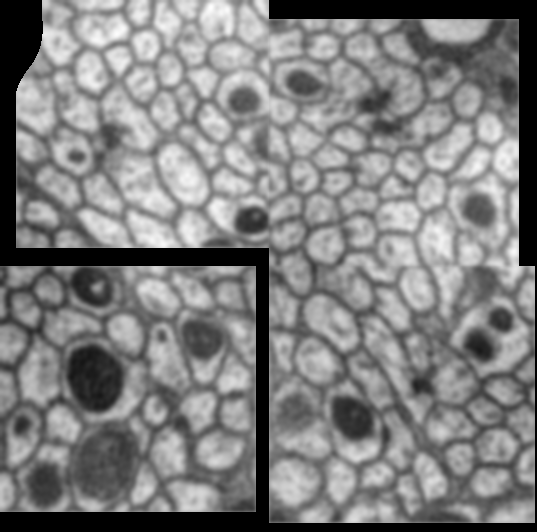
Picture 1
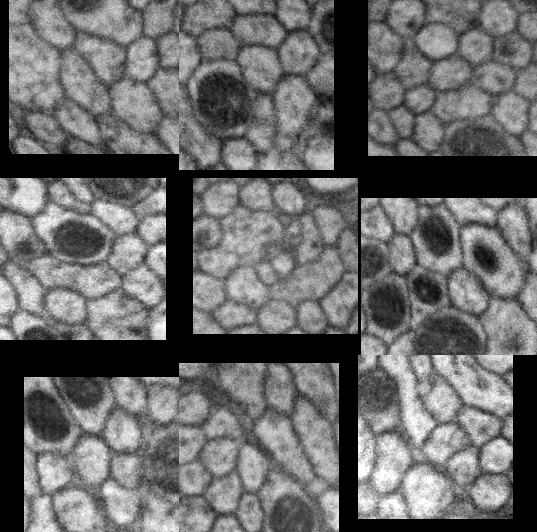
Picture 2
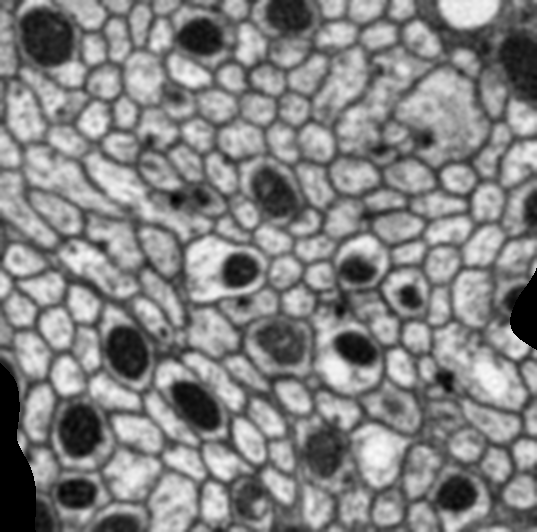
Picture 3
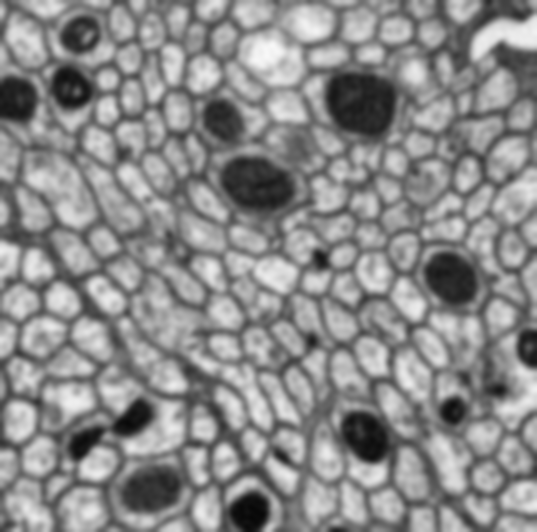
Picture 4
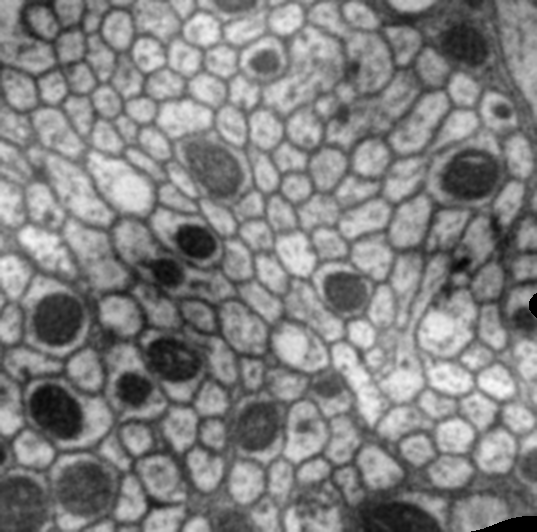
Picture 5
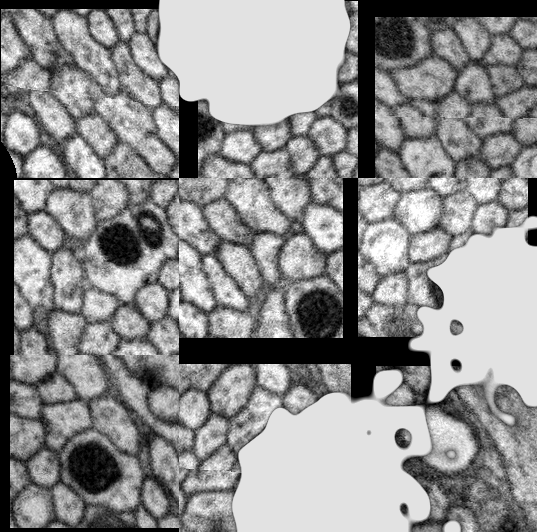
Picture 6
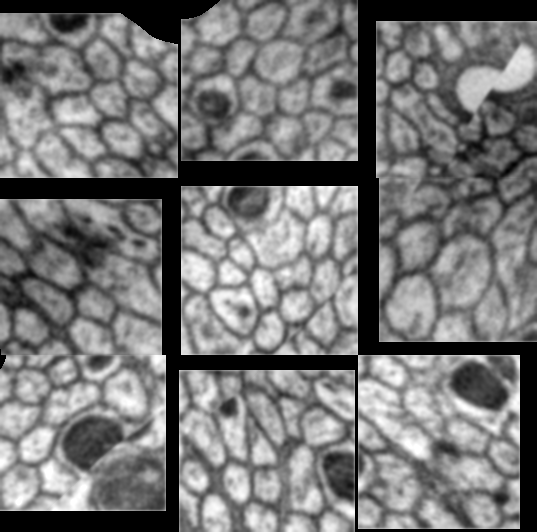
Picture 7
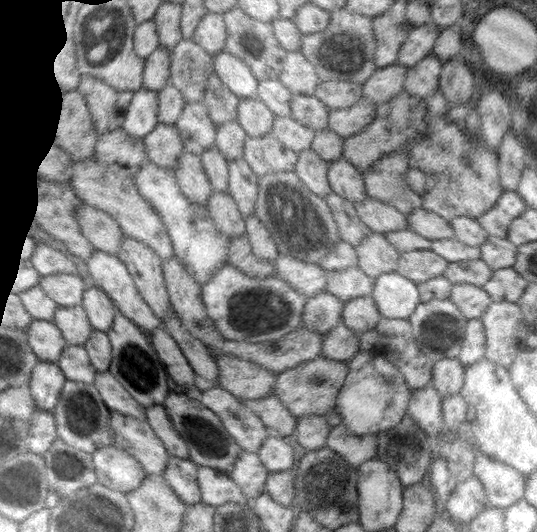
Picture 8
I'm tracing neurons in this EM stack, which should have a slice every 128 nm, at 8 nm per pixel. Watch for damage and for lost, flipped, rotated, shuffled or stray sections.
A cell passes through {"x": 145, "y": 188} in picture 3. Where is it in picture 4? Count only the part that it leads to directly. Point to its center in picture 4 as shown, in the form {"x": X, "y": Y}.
{"x": 209, "y": 269}

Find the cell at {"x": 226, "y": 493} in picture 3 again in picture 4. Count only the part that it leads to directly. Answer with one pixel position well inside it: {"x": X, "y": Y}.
{"x": 208, "y": 508}

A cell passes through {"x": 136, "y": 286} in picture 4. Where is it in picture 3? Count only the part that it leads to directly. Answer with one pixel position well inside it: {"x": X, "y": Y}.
{"x": 68, "y": 218}

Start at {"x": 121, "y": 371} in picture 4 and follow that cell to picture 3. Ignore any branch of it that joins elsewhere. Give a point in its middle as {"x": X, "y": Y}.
{"x": 158, "y": 409}

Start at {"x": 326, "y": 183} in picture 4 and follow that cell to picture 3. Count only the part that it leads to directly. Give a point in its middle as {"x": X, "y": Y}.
{"x": 282, "y": 141}

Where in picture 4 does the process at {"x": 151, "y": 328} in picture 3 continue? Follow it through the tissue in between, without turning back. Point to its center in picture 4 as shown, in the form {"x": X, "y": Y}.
{"x": 228, "y": 346}

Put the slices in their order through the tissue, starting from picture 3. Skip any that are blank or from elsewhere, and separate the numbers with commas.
3, 8, 2, 5, 1, 7, 6, 4

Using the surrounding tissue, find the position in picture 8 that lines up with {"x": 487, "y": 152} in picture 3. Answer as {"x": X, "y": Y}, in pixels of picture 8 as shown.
{"x": 495, "y": 212}

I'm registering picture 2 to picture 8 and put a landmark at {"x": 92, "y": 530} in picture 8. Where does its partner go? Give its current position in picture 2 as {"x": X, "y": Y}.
{"x": 453, "y": 353}

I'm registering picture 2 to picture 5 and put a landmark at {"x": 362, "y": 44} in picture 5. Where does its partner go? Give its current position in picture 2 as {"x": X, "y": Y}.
{"x": 293, "y": 227}

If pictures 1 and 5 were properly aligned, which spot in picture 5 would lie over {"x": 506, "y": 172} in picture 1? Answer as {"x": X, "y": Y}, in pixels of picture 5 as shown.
{"x": 497, "y": 135}

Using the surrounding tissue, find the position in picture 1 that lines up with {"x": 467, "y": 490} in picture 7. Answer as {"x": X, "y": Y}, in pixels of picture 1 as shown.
{"x": 446, "y": 444}

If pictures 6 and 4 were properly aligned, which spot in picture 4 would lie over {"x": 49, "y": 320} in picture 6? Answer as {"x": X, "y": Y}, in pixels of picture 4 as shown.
{"x": 432, "y": 436}

